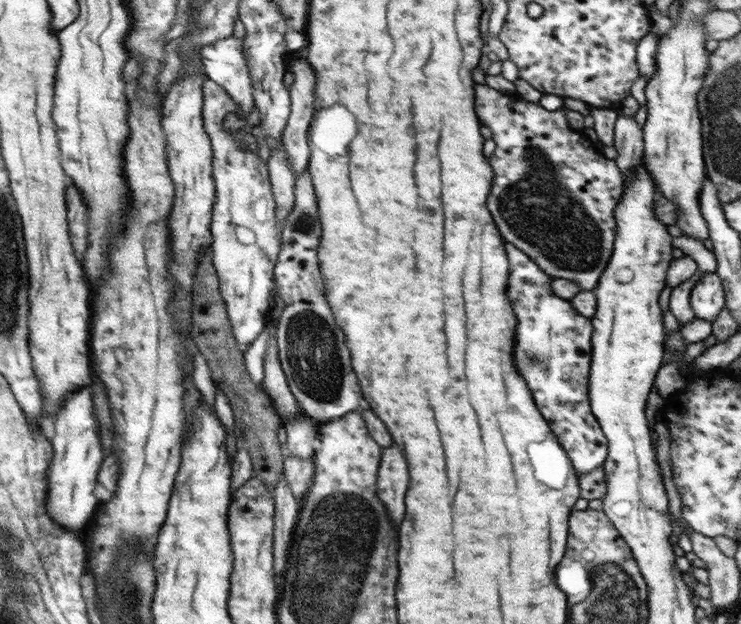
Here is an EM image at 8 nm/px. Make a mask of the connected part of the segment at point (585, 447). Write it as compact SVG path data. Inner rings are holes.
M506 244L508 264L510 264L510 304L516 310L518 326L516 326L516 348L514 348L514 364L522 378L526 378L534 402L540 414L546 419L550 430L561 447L569 456L578 478L603 464L607 457L608 439L602 432L598 419L592 414L589 401L589 370L591 367L591 334L593 326L590 318L582 316L569 300L562 299L551 289L552 278L548 276L526 254L513 244Z

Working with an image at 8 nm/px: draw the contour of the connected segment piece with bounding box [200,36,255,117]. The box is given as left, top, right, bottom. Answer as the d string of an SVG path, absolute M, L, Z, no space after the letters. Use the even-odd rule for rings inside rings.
M234 36L201 47L200 59L206 78L225 87L244 117L255 107L252 79L244 56L244 38Z

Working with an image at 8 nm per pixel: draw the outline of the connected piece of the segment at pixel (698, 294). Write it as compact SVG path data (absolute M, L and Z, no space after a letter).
M705 272L692 289L690 304L697 318L713 322L725 307L725 290L715 272Z

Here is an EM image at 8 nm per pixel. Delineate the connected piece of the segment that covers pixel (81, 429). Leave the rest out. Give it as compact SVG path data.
M85 384L66 399L63 408L57 412L57 421L54 423L52 468L48 470L48 513L52 515L54 522L70 532L82 530L90 522L98 506L94 488L104 454L100 434L97 434L99 428L93 415L94 405L96 400L93 388L91 384Z

